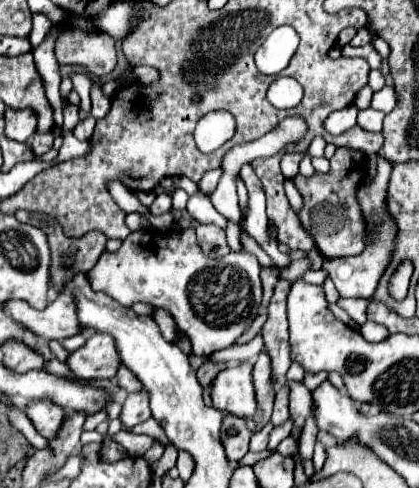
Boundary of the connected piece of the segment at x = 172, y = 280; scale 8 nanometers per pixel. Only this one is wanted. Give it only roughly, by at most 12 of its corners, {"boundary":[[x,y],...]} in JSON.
{"boundary":[[195,228],[131,232],[87,272],[121,306],[167,310],[195,356],[261,304],[259,262],[207,258]]}

